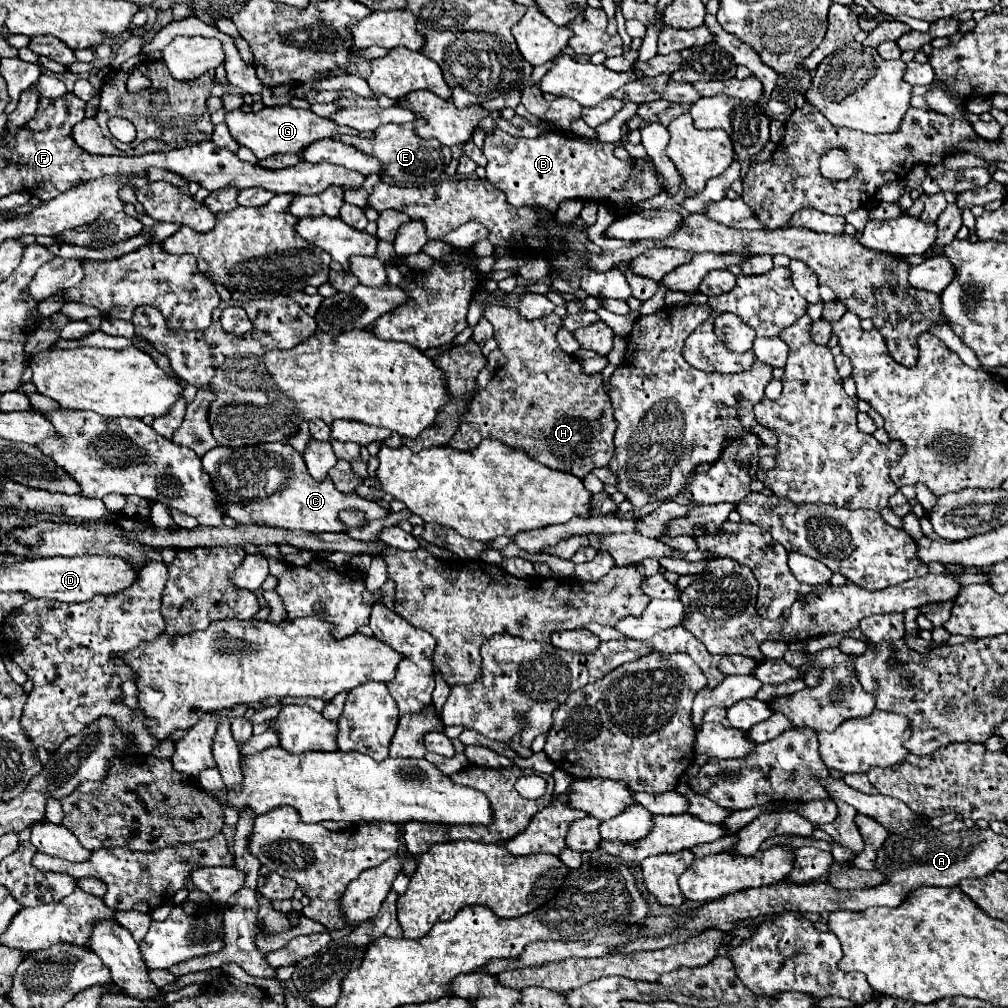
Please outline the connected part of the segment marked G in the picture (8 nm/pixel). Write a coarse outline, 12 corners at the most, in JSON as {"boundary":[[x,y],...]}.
{"boundary":[[289,104],[229,112],[229,132],[263,160],[341,136]]}

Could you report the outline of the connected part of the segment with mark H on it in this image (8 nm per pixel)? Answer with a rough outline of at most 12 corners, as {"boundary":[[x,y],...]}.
{"boundary":[[489,306],[507,364],[447,446],[483,438],[585,478],[617,428],[557,314]]}

